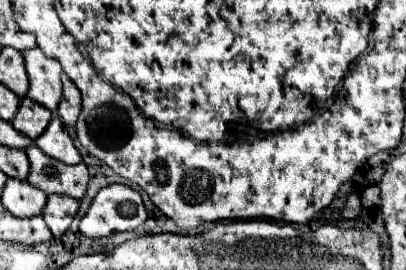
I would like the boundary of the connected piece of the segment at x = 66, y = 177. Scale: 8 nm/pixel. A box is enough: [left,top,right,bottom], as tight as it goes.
[25,144,89,200]

